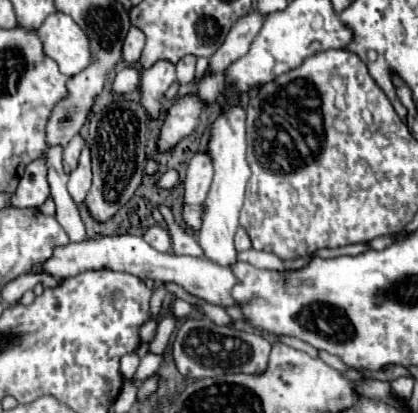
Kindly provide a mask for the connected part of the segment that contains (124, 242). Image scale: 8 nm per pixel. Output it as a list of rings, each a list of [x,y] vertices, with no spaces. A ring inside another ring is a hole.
[[[119,235],[119,237],[101,237],[93,241],[81,241],[81,243],[69,243],[67,247],[57,247],[55,255],[43,263],[43,267],[35,267],[35,271],[47,271],[55,275],[57,279],[67,279],[71,275],[77,275],[79,271],[87,271],[91,267],[111,267],[113,271],[123,271],[129,275],[135,275],[139,279],[153,279],[157,283],[177,283],[187,293],[219,305],[219,307],[233,307],[237,301],[231,297],[231,289],[239,283],[237,277],[229,267],[219,267],[217,263],[211,263],[207,259],[199,257],[179,257],[171,253],[155,251],[149,243],[143,241],[143,237],[133,235]]]

